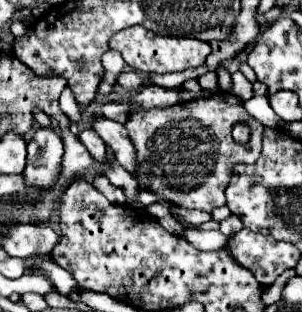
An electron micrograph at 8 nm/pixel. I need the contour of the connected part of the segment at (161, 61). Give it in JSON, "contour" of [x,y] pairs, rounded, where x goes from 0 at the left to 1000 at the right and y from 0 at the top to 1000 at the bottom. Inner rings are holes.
{"contour":[[[430,83],[397,96],[364,122],[364,154],[391,160],[411,186],[411,199],[477,237],[550,237],[550,231],[589,231],[616,218],[642,218],[675,205],[675,192],[695,173],[695,141],[642,122],[576,122],[576,115],[523,115],[477,83]]]}

